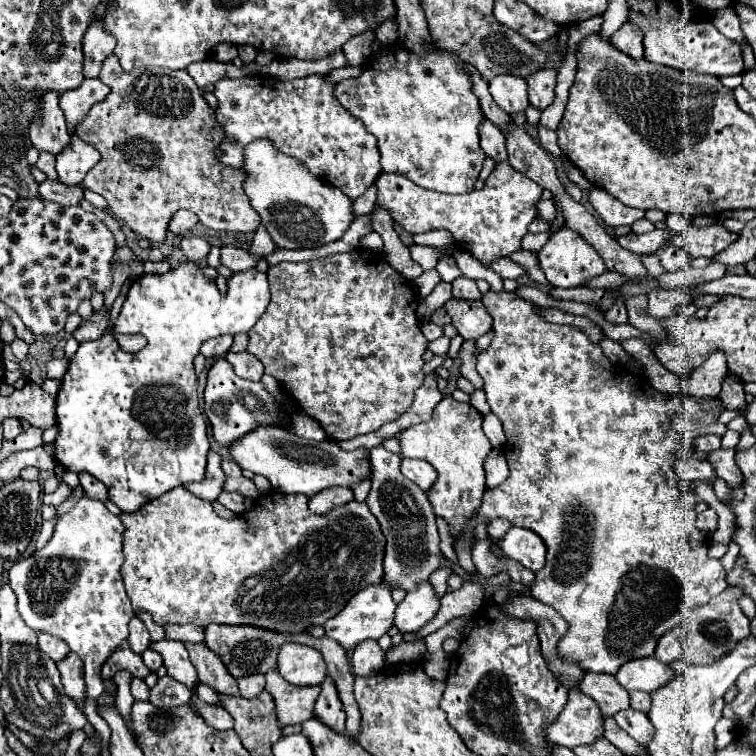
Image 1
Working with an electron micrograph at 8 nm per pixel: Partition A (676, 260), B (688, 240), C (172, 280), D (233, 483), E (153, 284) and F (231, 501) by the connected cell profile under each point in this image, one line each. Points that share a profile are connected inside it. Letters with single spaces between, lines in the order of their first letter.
A
B
C E
D
F

